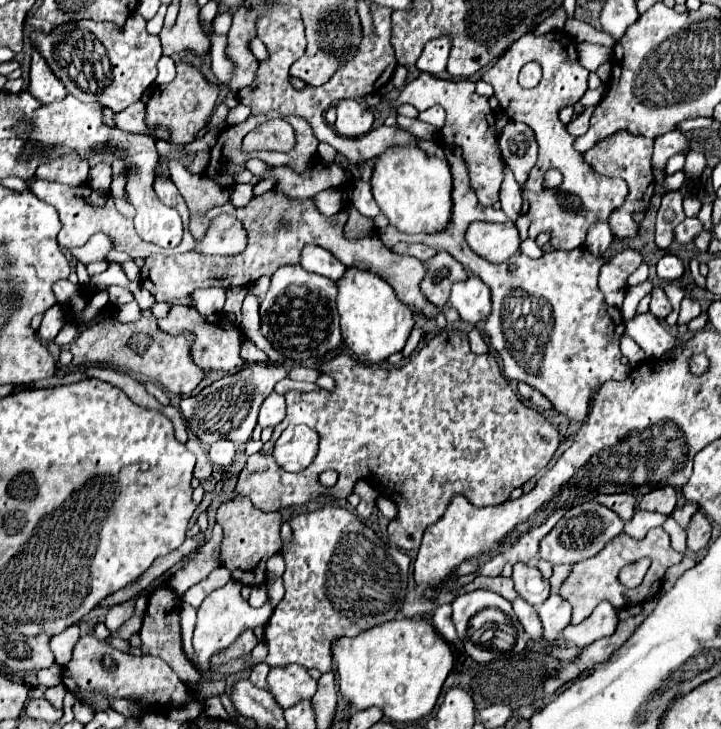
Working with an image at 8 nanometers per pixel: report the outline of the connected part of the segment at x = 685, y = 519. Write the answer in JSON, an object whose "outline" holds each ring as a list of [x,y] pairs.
{"outline":[[[685,503],[681,509],[674,509],[673,518],[680,526],[682,526],[682,529],[686,531],[689,527],[689,519],[691,519],[691,515],[697,513],[697,511],[699,511],[697,505],[693,505],[693,503]]]}

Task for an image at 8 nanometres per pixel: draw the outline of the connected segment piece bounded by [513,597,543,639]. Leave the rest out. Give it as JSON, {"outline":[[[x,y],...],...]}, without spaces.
{"outline":[[[517,597],[513,601],[513,611],[519,619],[519,623],[523,625],[523,629],[529,633],[531,639],[541,639],[543,637],[543,627],[541,627],[541,621],[539,621],[539,615],[535,611],[533,605],[529,605],[525,599]]]}

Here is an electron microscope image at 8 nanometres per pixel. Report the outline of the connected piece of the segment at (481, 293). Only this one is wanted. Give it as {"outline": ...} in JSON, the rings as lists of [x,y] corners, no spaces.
{"outline":[[[471,275],[467,281],[453,285],[449,303],[459,311],[463,321],[479,323],[491,311],[491,293],[479,277]]]}

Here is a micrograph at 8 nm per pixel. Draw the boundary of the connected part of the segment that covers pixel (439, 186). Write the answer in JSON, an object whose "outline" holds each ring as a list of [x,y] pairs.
{"outline":[[[397,145],[383,151],[381,157],[373,163],[371,173],[371,191],[389,217],[391,225],[403,233],[435,233],[447,227],[451,217],[451,189],[453,179],[445,159],[427,155],[417,145]]]}

